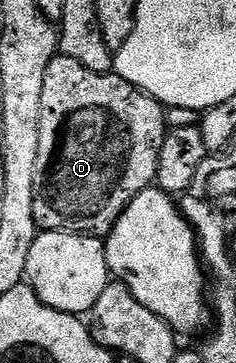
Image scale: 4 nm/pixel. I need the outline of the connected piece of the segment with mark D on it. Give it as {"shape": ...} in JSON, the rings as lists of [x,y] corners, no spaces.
{"shape":[[[58,54],[46,66],[46,82],[42,82],[42,130],[38,130],[38,162],[36,163],[36,197],[34,198],[34,222],[37,229],[46,232],[79,232],[90,236],[107,237],[116,220],[130,206],[138,194],[156,184],[158,158],[162,154],[162,142],[166,135],[166,108],[160,101],[147,96],[138,88],[133,88],[130,82],[122,77],[108,73],[95,73],[87,69],[82,62],[72,57]]]}

